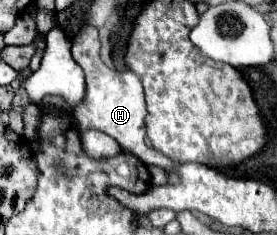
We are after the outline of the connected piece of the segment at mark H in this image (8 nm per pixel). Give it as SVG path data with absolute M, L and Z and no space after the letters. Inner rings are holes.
M85 24L79 34L73 38L71 44L71 54L75 58L75 62L83 68L85 72L85 96L83 102L79 102L79 106L73 110L73 118L79 126L81 132L85 130L101 130L105 134L109 134L111 138L115 138L123 152L129 152L133 156L137 156L143 164L153 164L159 166L163 170L175 170L175 166L179 166L177 162L171 162L171 158L167 158L165 154L159 154L157 150L149 148L145 144L145 98L143 98L143 86L141 80L131 74L131 70L125 72L117 72L117 70L109 70L100 58L101 44L98 29L91 24Z

